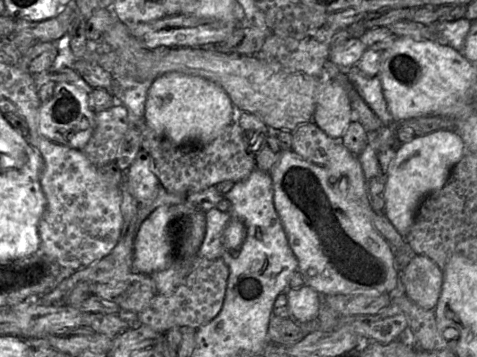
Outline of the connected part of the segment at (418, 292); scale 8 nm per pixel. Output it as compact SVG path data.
M414 255L400 273L405 294L419 307L436 307L443 283L442 270L424 255Z

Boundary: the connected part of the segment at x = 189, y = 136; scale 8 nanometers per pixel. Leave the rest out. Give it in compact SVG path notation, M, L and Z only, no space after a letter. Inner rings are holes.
M168 73L155 78L148 90L144 120L157 134L179 146L204 145L233 121L235 106L227 92L200 76Z

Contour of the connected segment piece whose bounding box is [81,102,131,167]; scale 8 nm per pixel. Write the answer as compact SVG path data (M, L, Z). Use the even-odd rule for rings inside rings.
M117 102L106 110L96 112L94 131L81 151L96 167L115 162L130 125L131 115L124 105Z

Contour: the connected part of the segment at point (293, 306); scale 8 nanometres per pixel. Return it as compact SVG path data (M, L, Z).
M298 269L293 272L285 295L288 299L292 319L300 324L315 321L318 316L320 295L305 285L303 276Z

